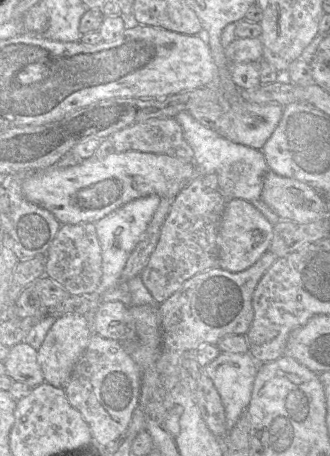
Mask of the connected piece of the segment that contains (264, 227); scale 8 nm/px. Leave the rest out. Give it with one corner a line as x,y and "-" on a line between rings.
227,199
217,234
218,267
230,272
241,272
252,266
266,251
273,239
273,225
250,202

